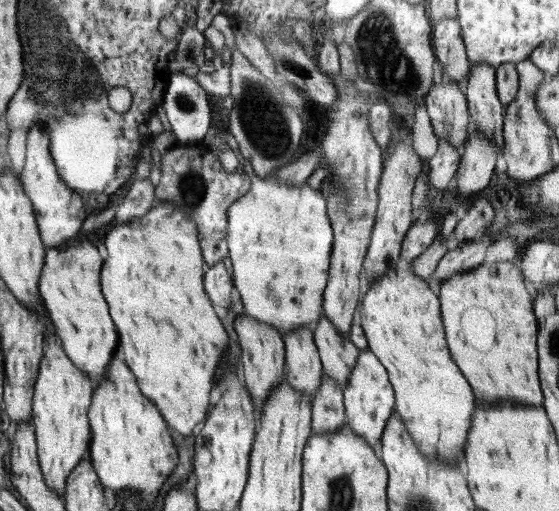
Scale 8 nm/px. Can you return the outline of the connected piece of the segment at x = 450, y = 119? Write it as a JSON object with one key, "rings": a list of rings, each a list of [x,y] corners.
{"rings":[[[448,80],[433,85],[425,97],[433,132],[440,141],[450,142],[457,150],[462,150],[471,128],[466,102],[463,88]]]}

